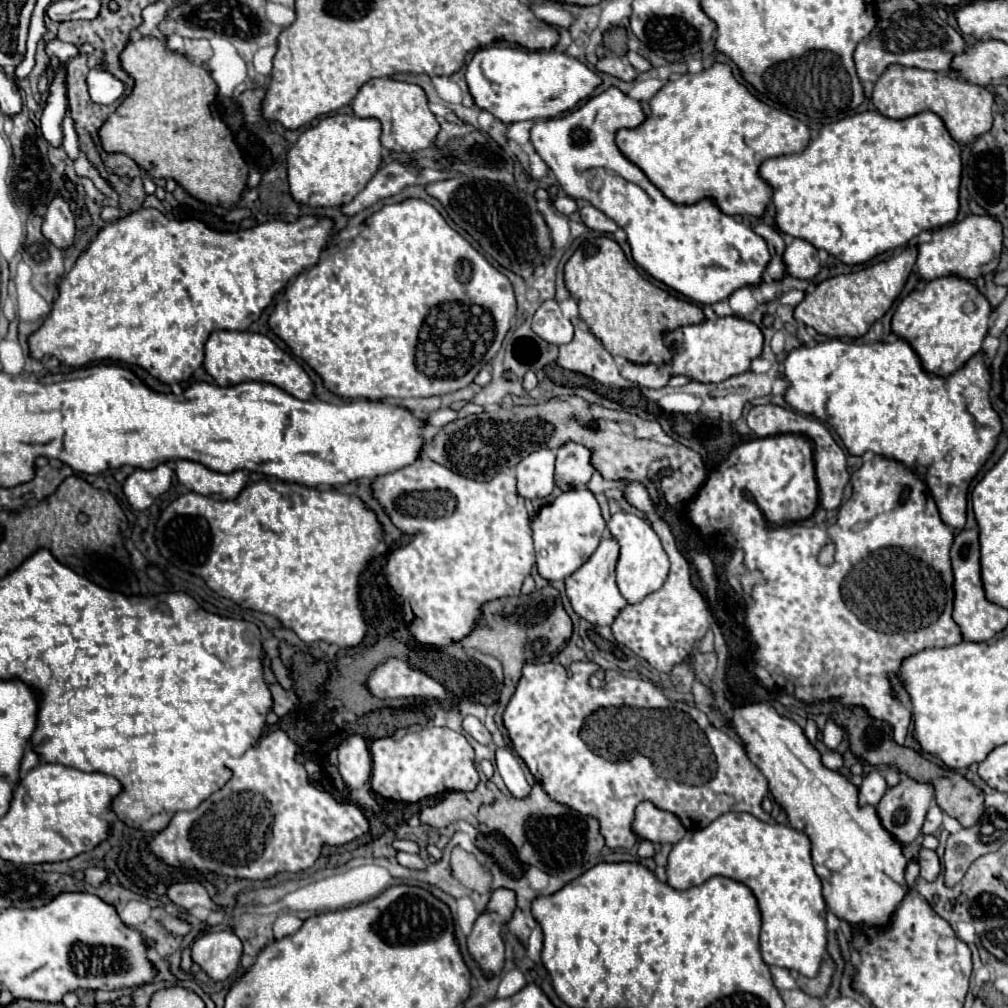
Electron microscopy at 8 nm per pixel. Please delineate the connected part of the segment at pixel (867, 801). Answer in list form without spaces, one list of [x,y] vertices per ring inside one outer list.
[[[873,770],[863,778],[863,784],[859,788],[859,804],[861,806],[877,806],[883,794],[887,792],[885,778],[881,776],[879,770]]]

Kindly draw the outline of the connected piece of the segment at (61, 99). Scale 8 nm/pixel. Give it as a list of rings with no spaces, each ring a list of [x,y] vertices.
[[[61,62],[53,68],[53,80],[49,82],[49,96],[41,114],[41,134],[53,146],[63,144],[63,118],[69,106],[67,100],[67,64]]]

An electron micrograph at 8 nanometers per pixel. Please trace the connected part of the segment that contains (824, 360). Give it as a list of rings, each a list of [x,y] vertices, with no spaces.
[[[833,338],[811,348],[801,346],[791,350],[783,360],[781,376],[789,384],[785,390],[785,402],[791,408],[827,422],[839,434],[851,456],[873,452],[901,462],[923,480],[929,496],[939,508],[941,520],[953,530],[961,530],[965,526],[969,482],[991,456],[1001,432],[1001,420],[991,408],[987,394],[991,382],[989,368],[981,354],[975,354],[963,368],[945,380],[921,370],[917,354],[905,340],[897,340],[893,344],[857,344]]]

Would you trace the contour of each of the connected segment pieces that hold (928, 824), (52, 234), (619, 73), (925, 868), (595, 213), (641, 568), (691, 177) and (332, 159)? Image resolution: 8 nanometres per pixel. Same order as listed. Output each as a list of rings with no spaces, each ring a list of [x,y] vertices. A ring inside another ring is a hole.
[[[933,804],[933,806],[929,808],[929,812],[927,812],[927,816],[925,816],[923,836],[929,836],[929,834],[933,834],[935,830],[939,830],[939,828],[941,828],[941,816],[943,816],[941,808],[939,808],[937,804]]]
[[[57,192],[55,198],[49,202],[41,230],[43,230],[43,236],[49,238],[59,248],[67,248],[73,244],[75,216],[61,192]]]
[[[605,54],[603,58],[599,58],[599,62],[595,64],[595,68],[599,72],[611,74],[611,76],[615,76],[619,80],[625,80],[625,82],[631,82],[631,80],[637,78],[635,68],[625,58],[619,58],[615,54]]]
[[[921,848],[919,850],[919,856],[917,856],[917,862],[919,862],[919,868],[921,868],[921,878],[933,882],[941,870],[941,864],[939,864],[939,858],[933,850],[927,850],[927,848]]]
[[[585,206],[585,208],[581,208],[579,212],[581,212],[581,218],[583,218],[583,224],[585,224],[587,228],[595,230],[595,232],[609,232],[609,234],[613,234],[613,232],[617,232],[617,228],[619,228],[611,218],[607,218],[607,216],[605,216],[599,208],[595,208],[595,206]]]
[[[617,512],[607,522],[607,532],[617,540],[619,544],[619,560],[617,560],[617,586],[623,598],[629,604],[641,602],[647,594],[659,590],[669,574],[669,558],[661,546],[659,536],[653,532],[653,528],[639,516],[631,512]]]
[[[713,64],[711,68],[707,68],[707,70],[699,72],[699,74],[683,74],[683,76],[667,80],[665,86],[649,100],[649,114],[647,114],[647,118],[637,128],[631,128],[631,130],[629,128],[621,128],[617,132],[617,136],[615,136],[615,144],[623,152],[623,156],[627,160],[631,160],[635,166],[639,166],[643,170],[643,174],[655,184],[655,188],[659,188],[665,194],[665,198],[669,198],[675,204],[695,204],[695,202],[699,202],[703,198],[709,198],[709,200],[717,202],[717,206],[719,206],[719,210],[723,214],[729,214],[729,216],[735,216],[735,214],[741,214],[741,216],[761,216],[765,212],[765,206],[771,200],[771,186],[759,176],[761,162],[767,160],[767,158],[773,158],[773,156],[801,152],[809,144],[809,128],[801,120],[797,120],[797,118],[793,118],[789,114],[783,114],[783,112],[779,112],[779,110],[759,102],[755,96],[751,96],[747,92],[747,88],[741,86],[733,78],[731,68],[727,64]]]
[[[335,114],[305,130],[287,154],[287,182],[293,200],[309,208],[349,204],[381,166],[381,124],[375,118]]]

